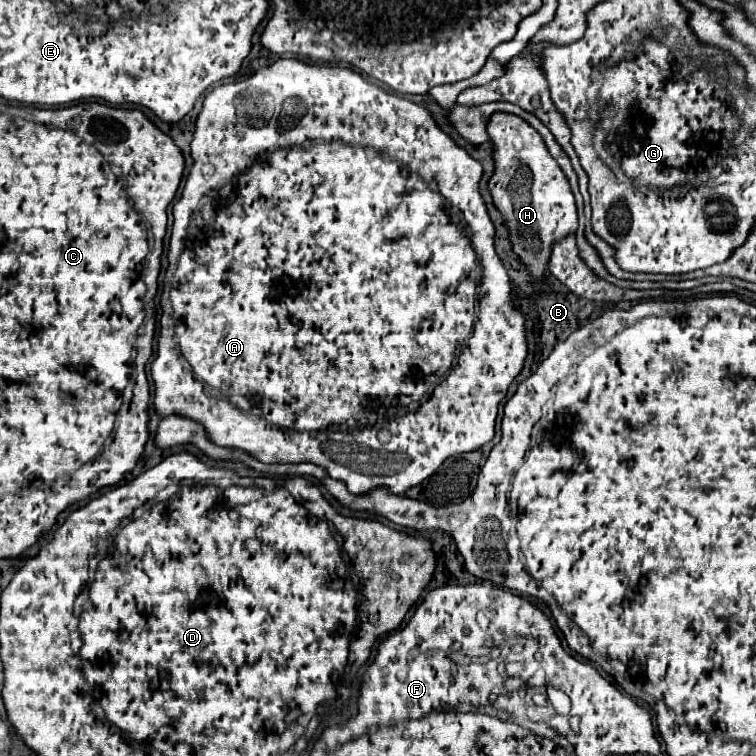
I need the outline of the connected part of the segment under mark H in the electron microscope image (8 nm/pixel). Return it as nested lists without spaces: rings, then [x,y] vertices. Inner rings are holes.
[[[495,113],[487,125],[487,133],[495,145],[495,173],[489,179],[489,191],[493,195],[495,207],[507,221],[515,253],[537,279],[537,287],[543,289],[543,273],[547,269],[551,245],[563,239],[567,233],[575,233],[577,229],[577,209],[571,187],[561,173],[557,161],[549,157],[541,135],[533,131],[533,127],[521,117],[509,113]],[[513,179],[515,185],[511,197],[509,185]]]

